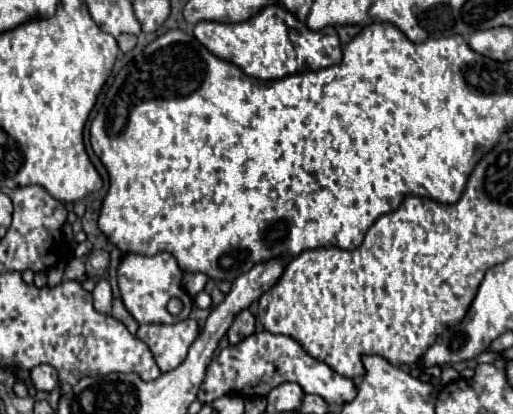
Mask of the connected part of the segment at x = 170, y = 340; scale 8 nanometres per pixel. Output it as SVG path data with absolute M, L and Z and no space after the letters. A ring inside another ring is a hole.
M195 319L173 325L141 325L137 337L149 345L159 369L165 373L183 363L191 343L199 337L199 325Z

